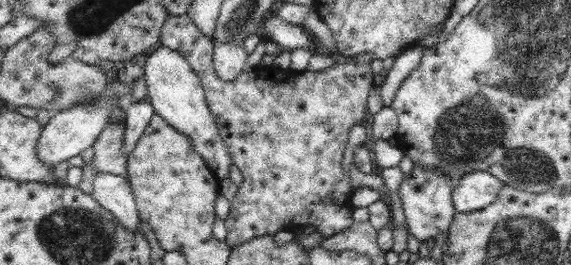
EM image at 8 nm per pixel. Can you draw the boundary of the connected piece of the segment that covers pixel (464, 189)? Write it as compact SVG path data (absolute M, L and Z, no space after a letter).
M485 171L465 175L453 187L452 200L455 211L462 214L490 206L498 198L503 186L501 180Z

